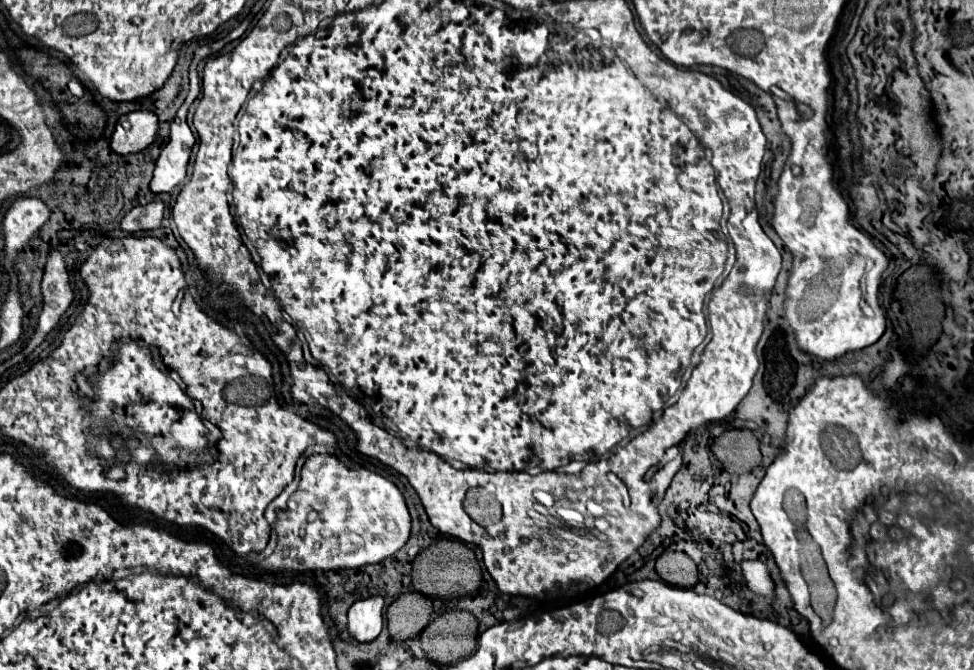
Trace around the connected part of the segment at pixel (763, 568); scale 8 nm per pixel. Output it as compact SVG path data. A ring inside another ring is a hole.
M746 560L740 564L744 586L760 596L772 596L774 594L774 582L768 574L768 566L760 560Z

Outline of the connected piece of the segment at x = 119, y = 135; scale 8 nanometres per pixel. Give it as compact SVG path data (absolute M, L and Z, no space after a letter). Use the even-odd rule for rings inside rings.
M138 110L138 112L130 112L118 120L110 146L118 154L134 154L134 152L146 150L156 138L158 138L158 116L154 112ZM124 120L128 120L132 124L130 130L126 130L122 126Z

